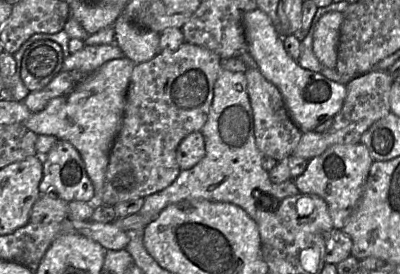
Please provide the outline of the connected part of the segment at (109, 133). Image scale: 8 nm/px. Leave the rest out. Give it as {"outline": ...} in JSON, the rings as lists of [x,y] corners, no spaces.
{"outline":[[[127,57],[106,62],[70,92],[53,98],[46,107],[32,113],[22,124],[37,135],[53,135],[70,142],[80,153],[94,187],[95,202],[102,203],[109,153],[120,129],[126,93],[136,63]]]}

